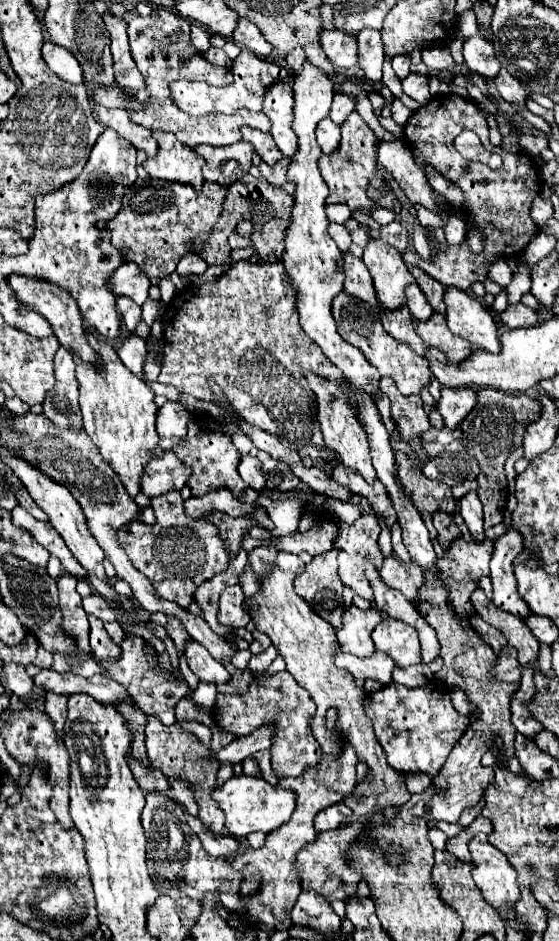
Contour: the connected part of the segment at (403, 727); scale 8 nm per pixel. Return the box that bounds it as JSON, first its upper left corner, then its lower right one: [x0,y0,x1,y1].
[365,681,467,777]

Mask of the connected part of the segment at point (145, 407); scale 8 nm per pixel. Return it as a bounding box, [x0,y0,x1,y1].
[73,331,159,497]

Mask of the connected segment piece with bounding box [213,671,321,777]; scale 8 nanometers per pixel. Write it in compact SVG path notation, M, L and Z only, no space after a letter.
M281 671L271 677L253 679L249 689L245 693L217 693L213 717L219 727L231 731L233 735L247 735L251 729L277 719L279 733L275 737L275 745L271 747L271 765L277 777L297 777L303 773L305 767L315 765L319 761L319 743L315 741L315 735L311 731L311 717L315 715L315 703L311 701L311 695L291 677L291 673Z

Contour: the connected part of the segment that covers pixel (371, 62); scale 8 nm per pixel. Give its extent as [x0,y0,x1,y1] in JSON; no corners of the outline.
[357,29,385,83]

